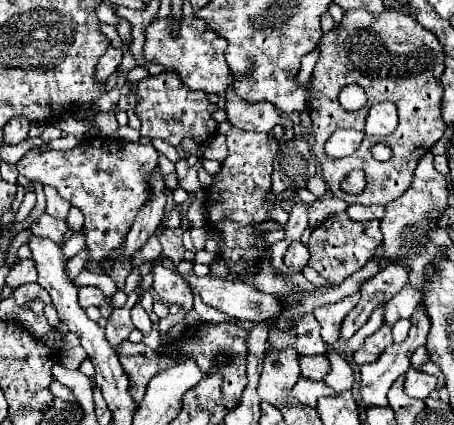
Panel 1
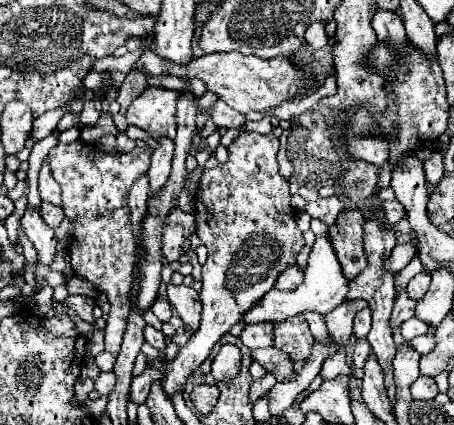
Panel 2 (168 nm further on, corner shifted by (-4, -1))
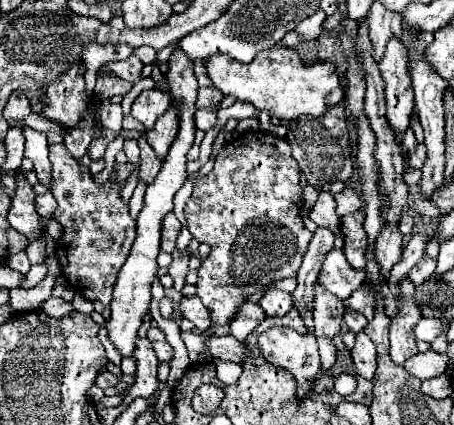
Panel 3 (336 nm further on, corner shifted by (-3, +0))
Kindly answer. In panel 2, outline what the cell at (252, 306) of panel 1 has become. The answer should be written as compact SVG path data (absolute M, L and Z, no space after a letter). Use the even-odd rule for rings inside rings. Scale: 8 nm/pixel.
M316 236L316 242L308 256L308 266L304 270L304 282L294 292L278 292L270 290L262 300L260 306L254 306L246 316L244 322L282 322L284 318L290 318L292 314L302 314L306 310L328 314L336 306L340 306L348 296L348 280L342 274L342 266L336 258L336 252L332 248L332 242L328 236Z

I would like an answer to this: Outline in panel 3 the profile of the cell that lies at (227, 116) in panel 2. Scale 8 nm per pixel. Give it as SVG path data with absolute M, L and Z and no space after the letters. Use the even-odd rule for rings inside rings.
M207 107L207 109L197 109L195 113L195 125L201 131L209 131L217 125L217 109L215 107Z

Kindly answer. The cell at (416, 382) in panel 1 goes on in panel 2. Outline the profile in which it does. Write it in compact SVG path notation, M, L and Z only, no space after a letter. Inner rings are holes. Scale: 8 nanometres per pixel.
M418 376L418 380L412 384L412 396L418 400L432 400L436 394L438 386L430 376Z

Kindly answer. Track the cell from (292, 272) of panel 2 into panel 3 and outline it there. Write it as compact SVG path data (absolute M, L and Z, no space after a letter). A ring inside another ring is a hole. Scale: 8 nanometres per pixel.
M269 289L263 299L259 301L259 305L265 309L267 315L271 317L279 317L279 315L285 315L287 311L293 309L293 297L285 291L279 291L279 289Z

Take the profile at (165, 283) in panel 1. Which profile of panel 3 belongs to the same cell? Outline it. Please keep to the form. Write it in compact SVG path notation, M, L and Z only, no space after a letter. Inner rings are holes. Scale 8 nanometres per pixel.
M183 297L183 299L181 299L179 313L181 313L181 317L193 321L199 331L207 331L209 325L211 325L209 311L207 311L205 305L199 301L199 297Z

